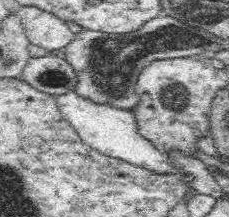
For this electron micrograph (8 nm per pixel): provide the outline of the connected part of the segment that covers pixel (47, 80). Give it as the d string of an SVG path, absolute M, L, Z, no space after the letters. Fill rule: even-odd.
M39 56L27 58L21 76L25 82L47 94L65 94L74 90L77 84L77 73L65 58Z

